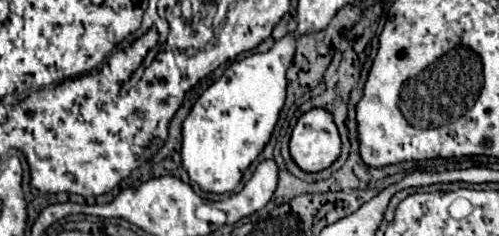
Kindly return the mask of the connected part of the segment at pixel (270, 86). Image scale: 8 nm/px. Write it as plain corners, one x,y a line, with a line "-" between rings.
254,54
240,62
234,62
222,74
222,78
214,82
192,106
188,118
182,124
182,164
202,190
216,194
232,192
242,180
244,170
270,140
286,98
286,66
282,58
292,58
292,54

